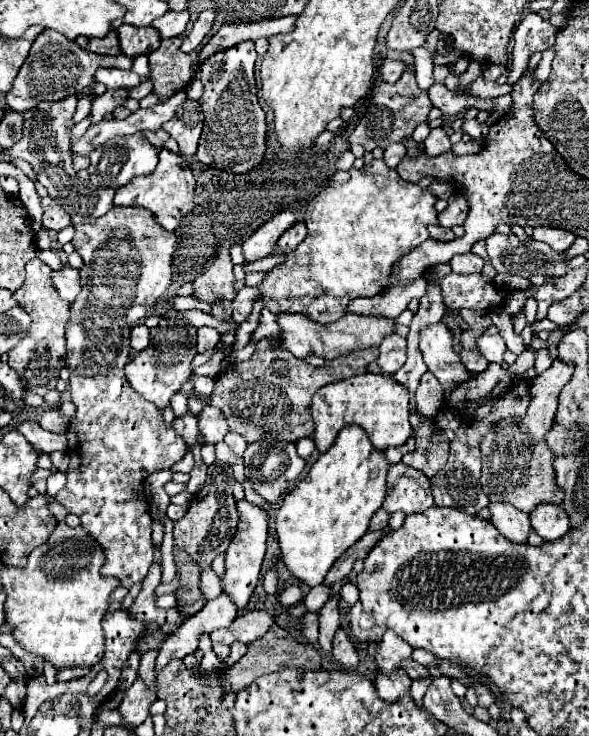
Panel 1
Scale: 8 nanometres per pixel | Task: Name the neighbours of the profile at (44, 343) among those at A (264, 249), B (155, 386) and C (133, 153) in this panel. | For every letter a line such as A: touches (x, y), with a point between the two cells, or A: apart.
A: apart
B: apart
C: apart

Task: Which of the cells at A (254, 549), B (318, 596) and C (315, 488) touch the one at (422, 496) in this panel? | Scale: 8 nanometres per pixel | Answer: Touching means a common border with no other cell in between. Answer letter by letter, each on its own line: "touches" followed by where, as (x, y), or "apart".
A: apart
B: apart
C: touches (384, 498)

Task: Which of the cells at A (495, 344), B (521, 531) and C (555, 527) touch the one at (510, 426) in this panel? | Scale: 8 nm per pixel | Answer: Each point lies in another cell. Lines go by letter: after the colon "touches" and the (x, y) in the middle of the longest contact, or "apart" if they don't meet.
A: apart
B: touches (511, 505)
C: touches (544, 503)

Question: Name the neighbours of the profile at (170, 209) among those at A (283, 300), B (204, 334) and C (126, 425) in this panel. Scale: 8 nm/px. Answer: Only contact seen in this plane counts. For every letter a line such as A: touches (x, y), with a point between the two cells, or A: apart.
A: apart
B: apart
C: touches (150, 212)

